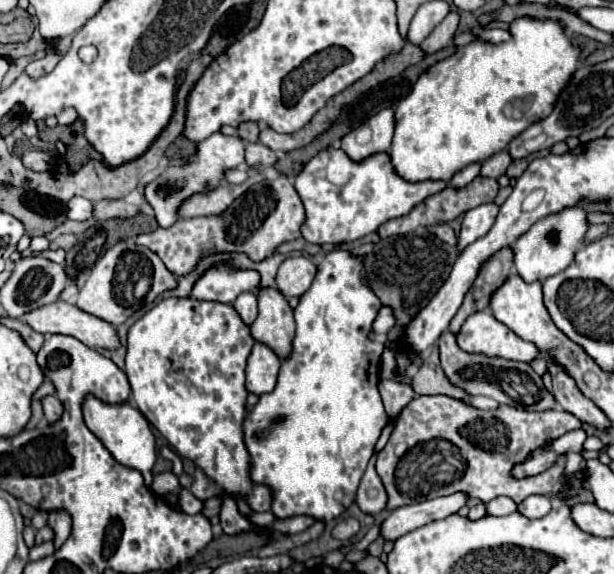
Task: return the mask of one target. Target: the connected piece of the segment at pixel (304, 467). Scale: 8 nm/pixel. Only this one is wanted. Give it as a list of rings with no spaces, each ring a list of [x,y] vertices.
[[[345,250],[329,252],[317,266],[311,288],[295,308],[295,342],[291,356],[283,360],[273,392],[261,394],[249,420],[243,420],[245,448],[251,456],[251,480],[271,488],[271,512],[275,518],[311,516],[327,522],[339,518],[355,500],[373,448],[387,426],[387,414],[379,394],[379,362],[383,344],[369,338],[381,302],[365,288],[361,260]]]

